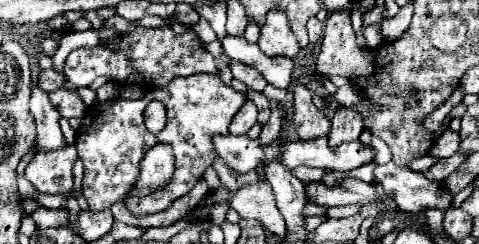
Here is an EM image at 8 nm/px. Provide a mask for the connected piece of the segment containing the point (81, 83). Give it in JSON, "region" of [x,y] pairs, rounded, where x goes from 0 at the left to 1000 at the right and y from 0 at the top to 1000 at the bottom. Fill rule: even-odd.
{"region":[[[286,111],[278,119],[269,143],[257,143],[253,152],[253,184],[244,209],[232,209],[228,193],[219,184],[203,184],[203,193],[169,193],[169,201],[157,201],[144,217],[140,250],[136,250],[136,283],[132,283],[136,316],[157,348],[157,357],[186,357],[203,316],[211,307],[223,307],[232,316],[240,340],[248,348],[299,348],[299,357],[344,357],[361,316],[395,316],[395,307],[407,307],[407,299],[445,299],[453,307],[457,283],[449,275],[449,250],[445,250],[445,225],[432,217],[424,193],[420,193],[420,160],[395,119],[390,135],[382,143],[370,143],[357,111],[332,111],[332,119],[299,119],[299,111]]]}

